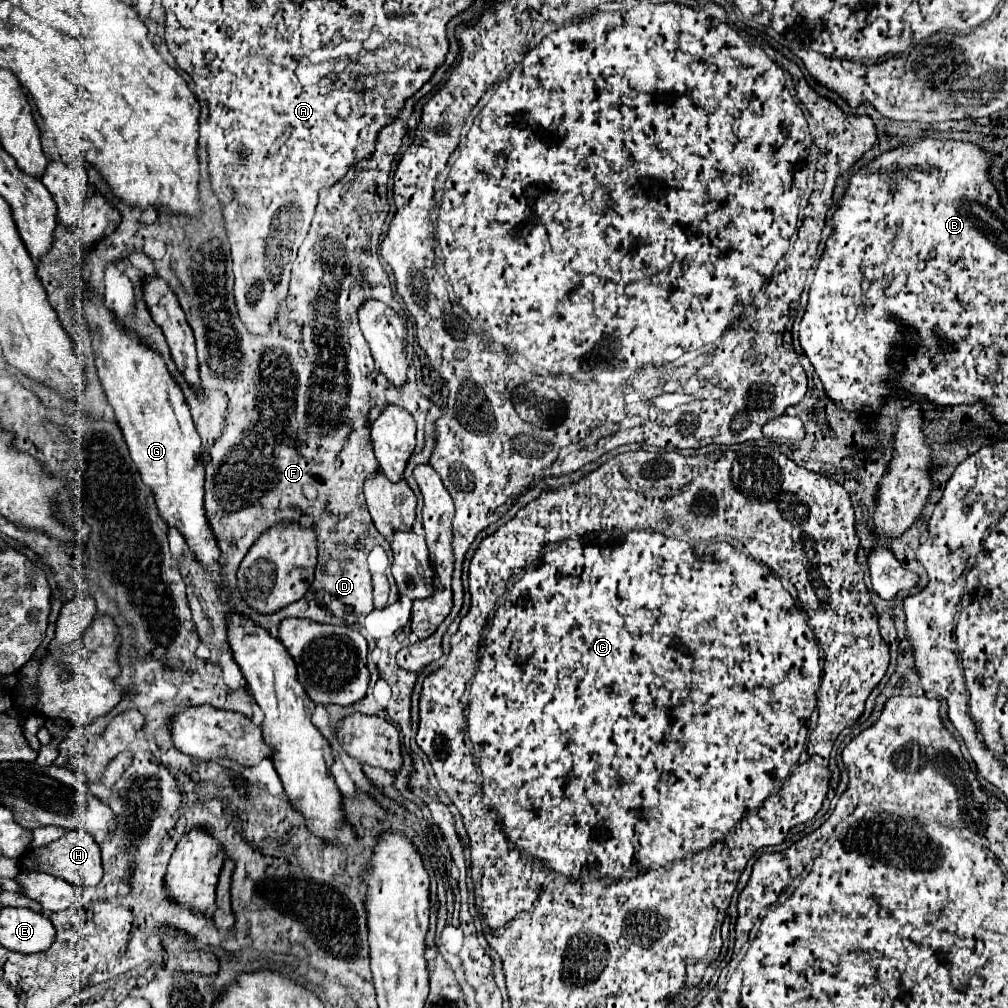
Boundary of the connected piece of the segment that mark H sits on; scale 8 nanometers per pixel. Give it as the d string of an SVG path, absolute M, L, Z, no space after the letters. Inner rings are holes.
M69 830L61 836L61 840L55 840L53 844L47 844L45 850L39 848L41 852L27 852L25 856L21 856L19 866L21 870L35 870L35 872L47 872L51 876L63 878L71 884L79 884L79 886L95 886L101 882L103 876L103 868L101 868L101 848L99 844L93 840L93 836L83 830ZM43 858L47 860L43 866Z

